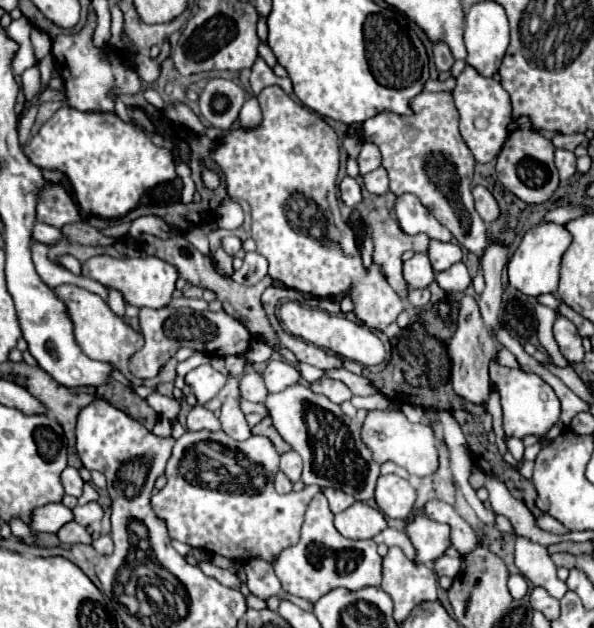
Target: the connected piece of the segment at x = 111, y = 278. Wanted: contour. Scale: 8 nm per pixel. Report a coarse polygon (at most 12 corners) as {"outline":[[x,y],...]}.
{"outline":[[93,256],[81,276],[137,308],[163,308],[177,270],[155,256]]}

